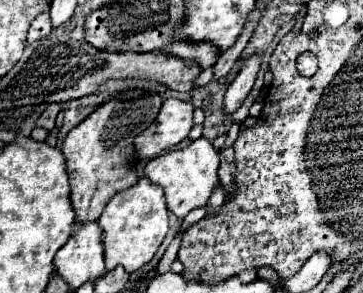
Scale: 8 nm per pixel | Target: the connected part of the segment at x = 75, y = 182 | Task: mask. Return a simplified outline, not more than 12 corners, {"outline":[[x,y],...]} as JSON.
{"outline":[[116,93],[64,139],[76,221],[138,181],[134,137],[162,107]]}

